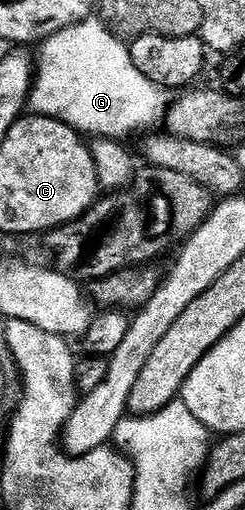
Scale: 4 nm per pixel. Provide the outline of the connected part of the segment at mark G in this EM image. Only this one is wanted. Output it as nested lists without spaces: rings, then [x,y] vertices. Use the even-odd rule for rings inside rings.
[[[97,16],[85,19],[74,27],[64,28],[47,42],[47,51],[39,62],[45,76],[45,96],[81,96],[82,131],[95,132],[98,137],[121,140],[133,130],[145,128],[166,117],[172,107],[172,93],[146,76],[138,67],[134,53],[113,30]]]

